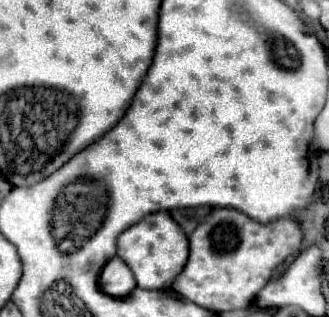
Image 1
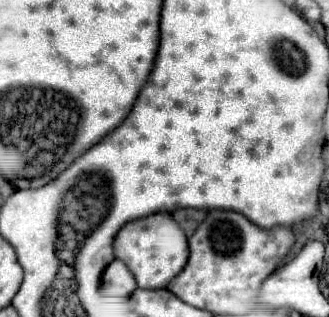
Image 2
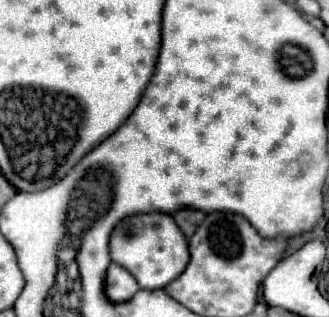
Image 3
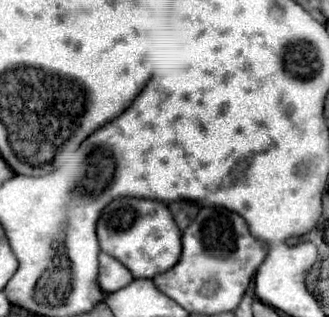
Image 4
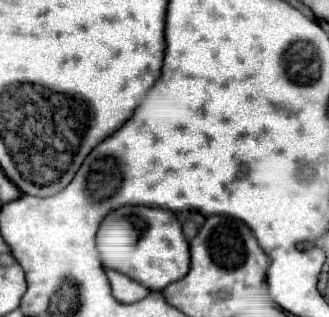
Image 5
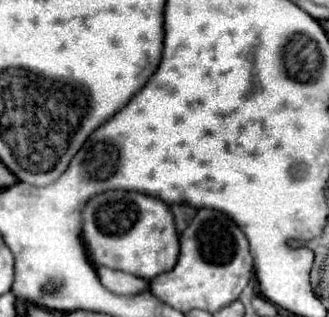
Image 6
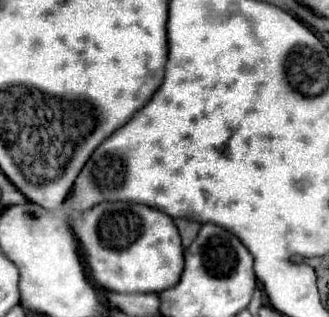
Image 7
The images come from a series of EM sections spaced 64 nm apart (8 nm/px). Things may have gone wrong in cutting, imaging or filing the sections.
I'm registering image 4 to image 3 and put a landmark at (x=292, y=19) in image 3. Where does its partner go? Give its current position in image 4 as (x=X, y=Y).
(x=297, y=17)

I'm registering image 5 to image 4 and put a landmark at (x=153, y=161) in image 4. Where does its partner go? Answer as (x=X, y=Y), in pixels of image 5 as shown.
(x=156, y=172)

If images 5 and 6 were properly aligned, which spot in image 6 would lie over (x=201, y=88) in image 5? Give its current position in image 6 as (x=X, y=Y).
(x=196, y=79)

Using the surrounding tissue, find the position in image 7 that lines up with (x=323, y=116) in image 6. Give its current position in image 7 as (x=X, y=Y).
(x=325, y=127)

